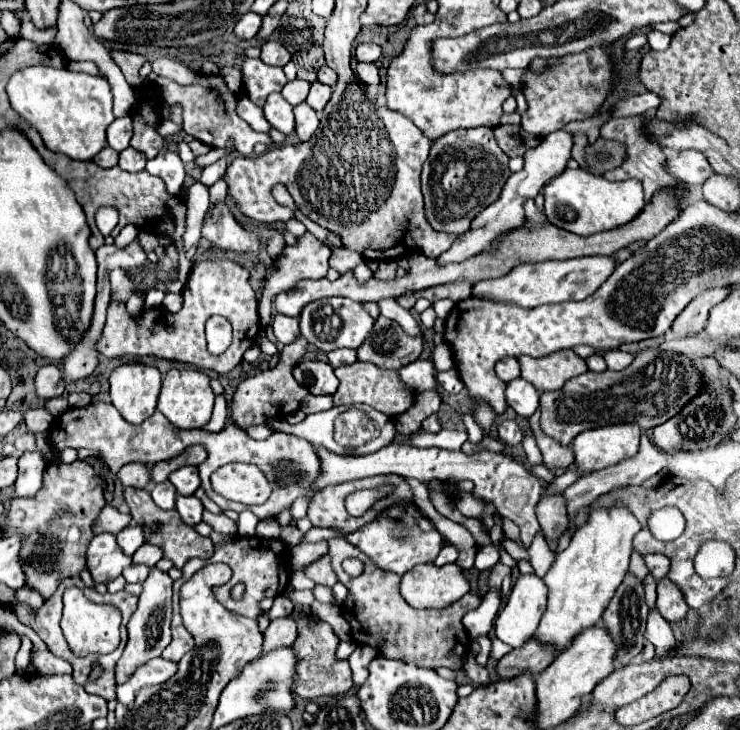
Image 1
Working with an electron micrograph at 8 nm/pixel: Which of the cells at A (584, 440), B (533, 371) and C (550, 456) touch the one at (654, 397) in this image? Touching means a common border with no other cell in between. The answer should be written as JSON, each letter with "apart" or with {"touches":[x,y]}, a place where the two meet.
{"A":{"touches":[607,425]},"B":{"touches":[565,382]},"C":{"touches":[545,433]}}

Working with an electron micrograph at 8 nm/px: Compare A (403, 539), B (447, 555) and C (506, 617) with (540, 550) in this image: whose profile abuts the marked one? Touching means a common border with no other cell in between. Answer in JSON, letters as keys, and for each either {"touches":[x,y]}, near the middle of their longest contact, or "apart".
{"A":"apart","B":"apart","C":{"touches":[538,574]}}

